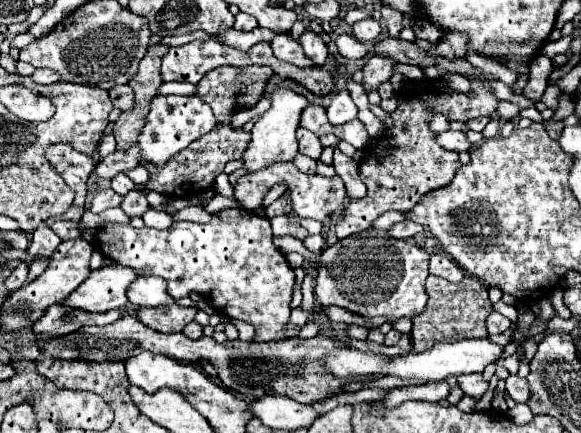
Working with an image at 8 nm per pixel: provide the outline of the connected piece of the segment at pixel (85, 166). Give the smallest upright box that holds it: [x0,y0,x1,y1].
[45,144,95,222]

